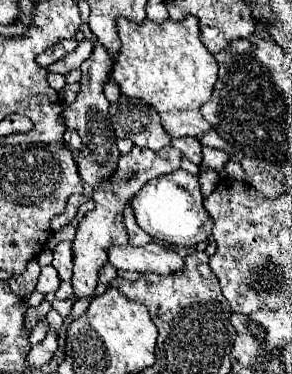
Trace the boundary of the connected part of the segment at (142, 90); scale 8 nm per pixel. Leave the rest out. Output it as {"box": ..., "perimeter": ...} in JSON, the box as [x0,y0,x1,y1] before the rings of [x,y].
{"box":[110,16,218,138],"perimeter":[[[188,16],[182,22],[166,20],[158,24],[144,20],[144,24],[132,24],[126,18],[118,18],[118,36],[122,48],[110,78],[120,86],[120,92],[156,108],[170,136],[202,138],[210,130],[210,124],[202,120],[198,108],[208,102],[214,92],[218,66],[200,42],[198,20]]]}

